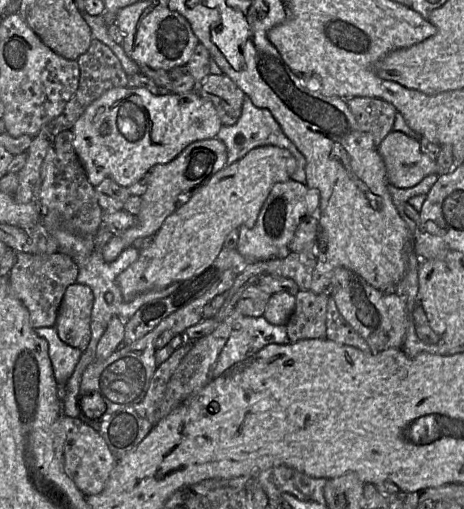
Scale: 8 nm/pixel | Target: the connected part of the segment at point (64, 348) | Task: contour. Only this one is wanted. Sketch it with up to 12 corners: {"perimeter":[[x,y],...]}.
{"perimeter":[[55,326],[34,329],[46,340],[54,378],[66,386],[82,352]]}

